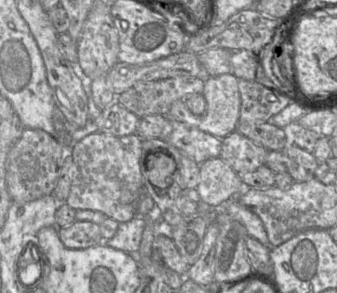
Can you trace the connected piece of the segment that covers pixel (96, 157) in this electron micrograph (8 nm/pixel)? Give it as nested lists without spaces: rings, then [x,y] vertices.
[[[96,132],[75,142],[71,148],[71,187],[66,203],[73,209],[100,211],[119,223],[132,220],[137,215],[137,205],[144,193],[144,182],[140,168],[142,139],[137,134],[114,136]]]

